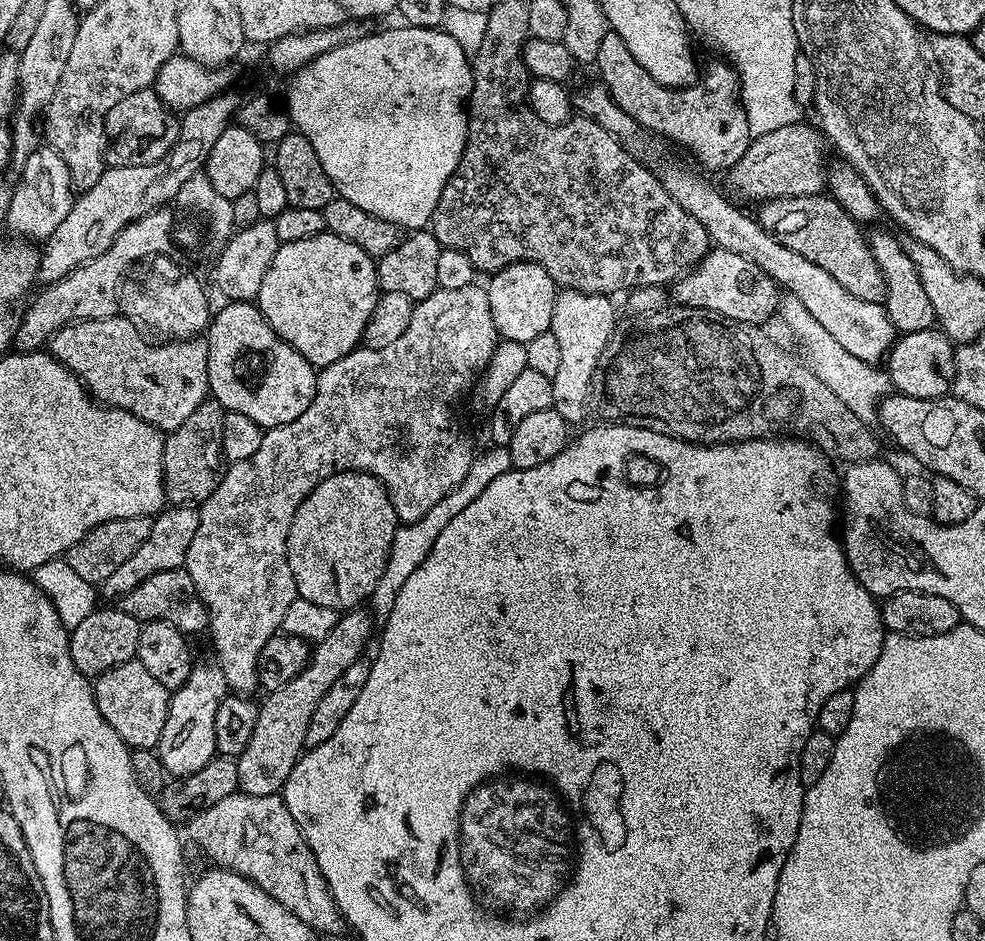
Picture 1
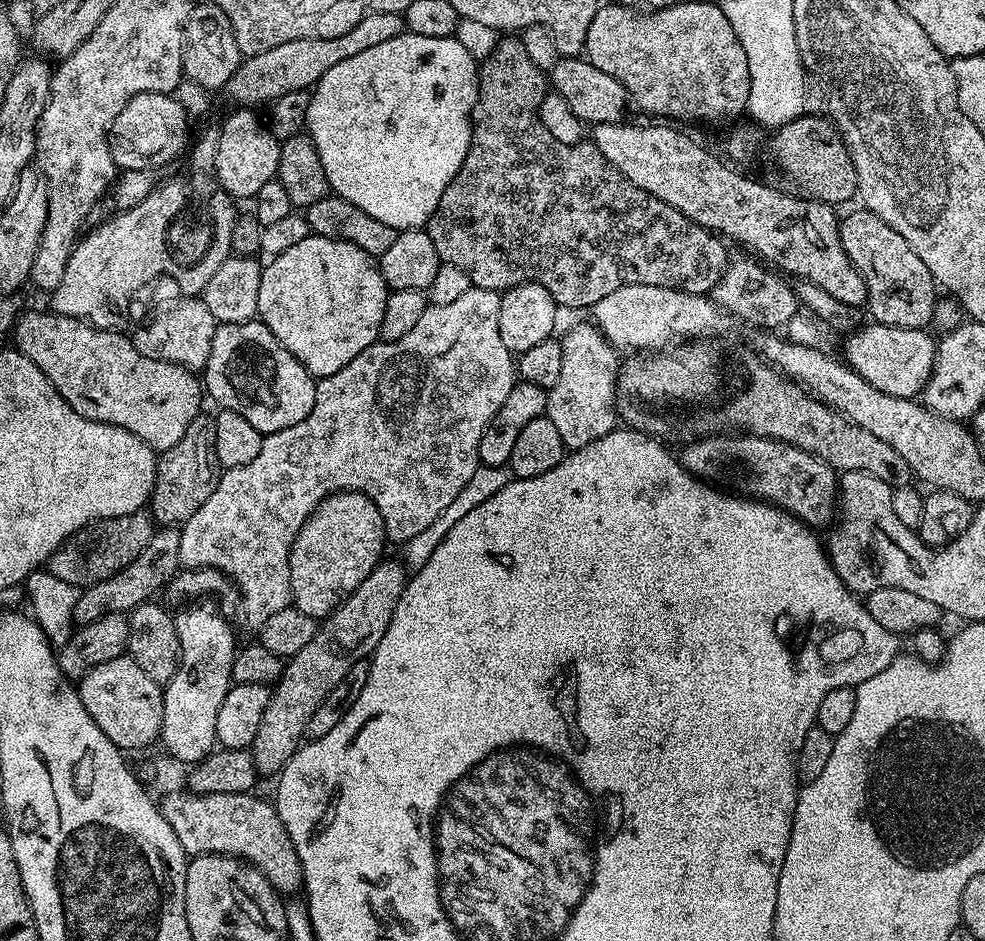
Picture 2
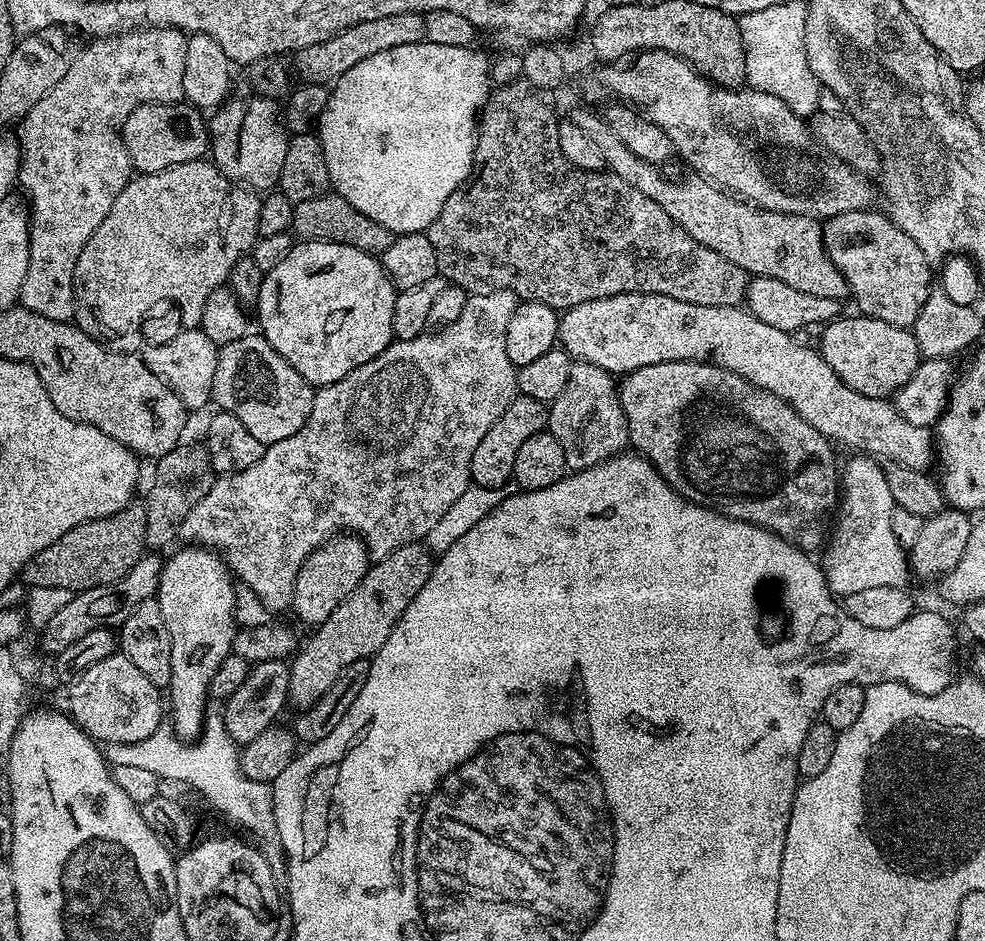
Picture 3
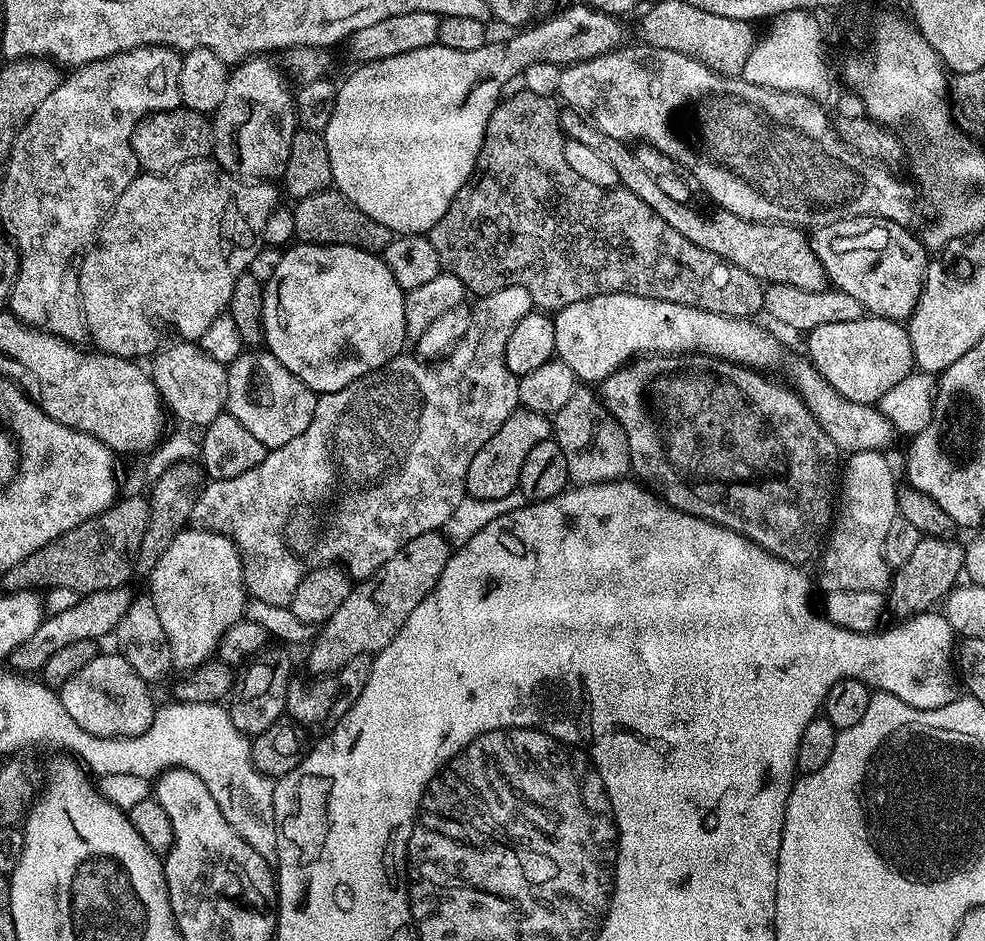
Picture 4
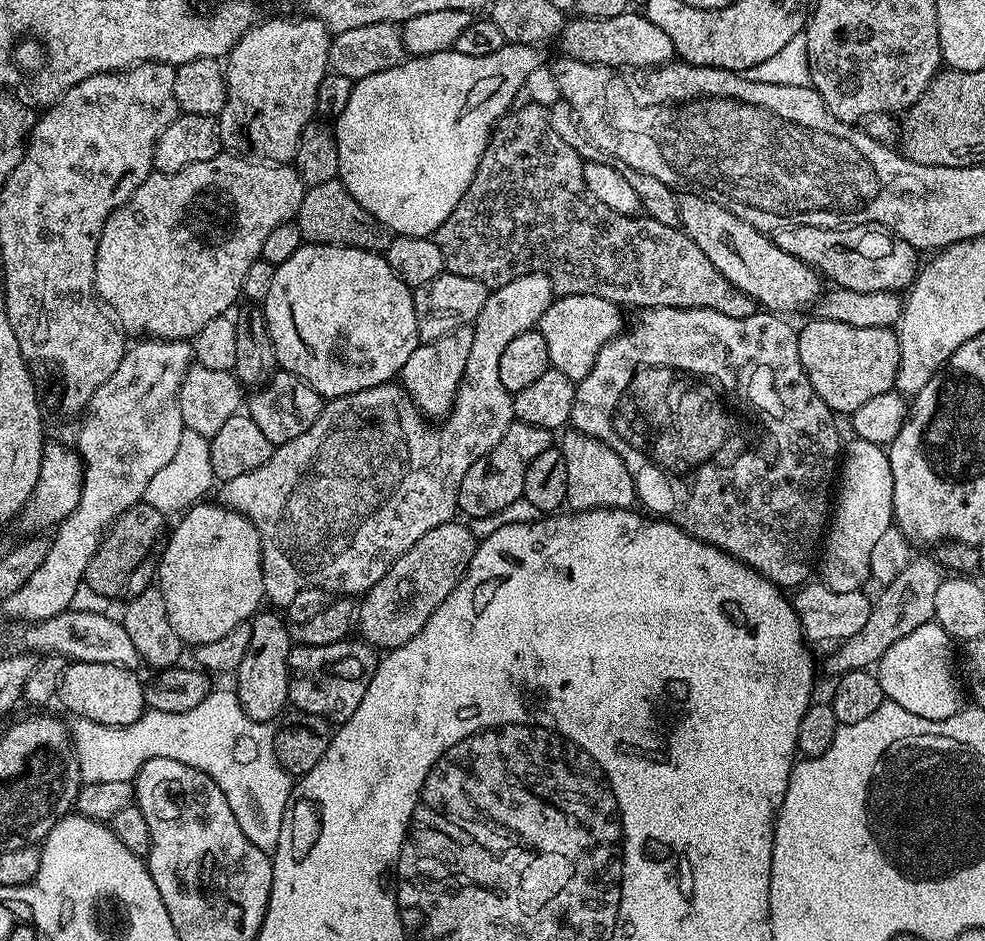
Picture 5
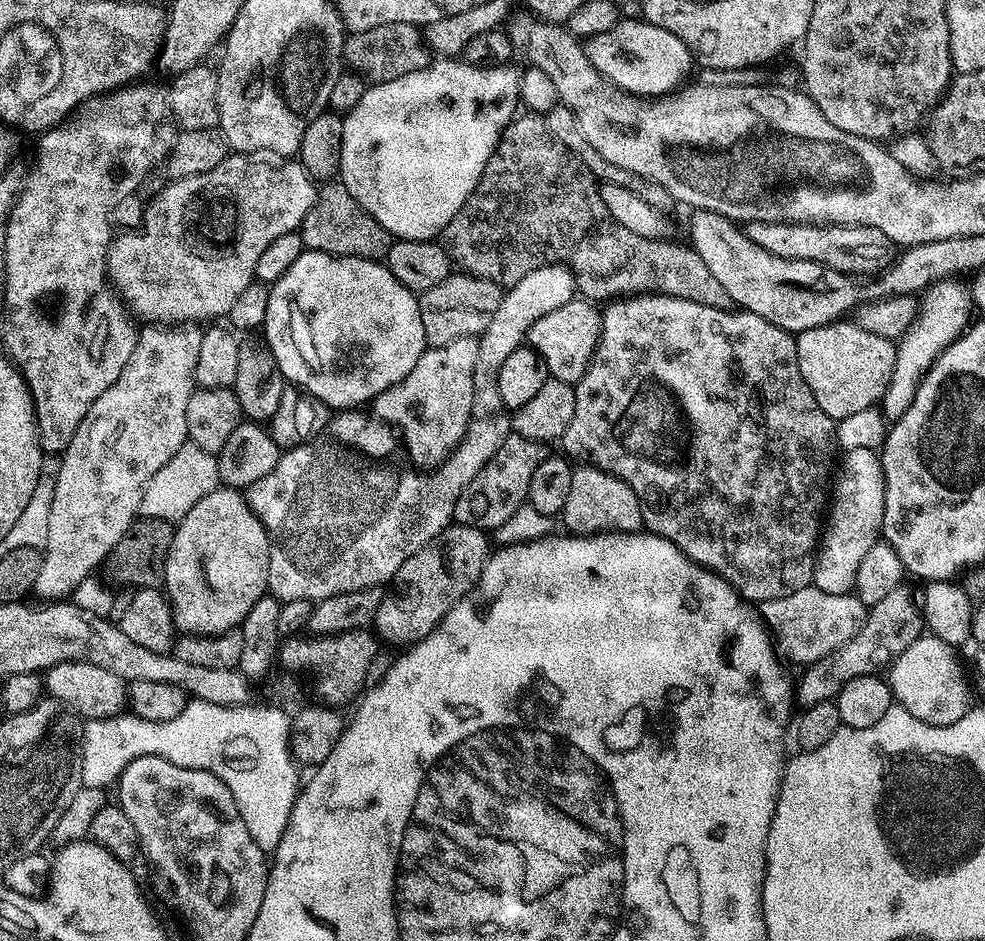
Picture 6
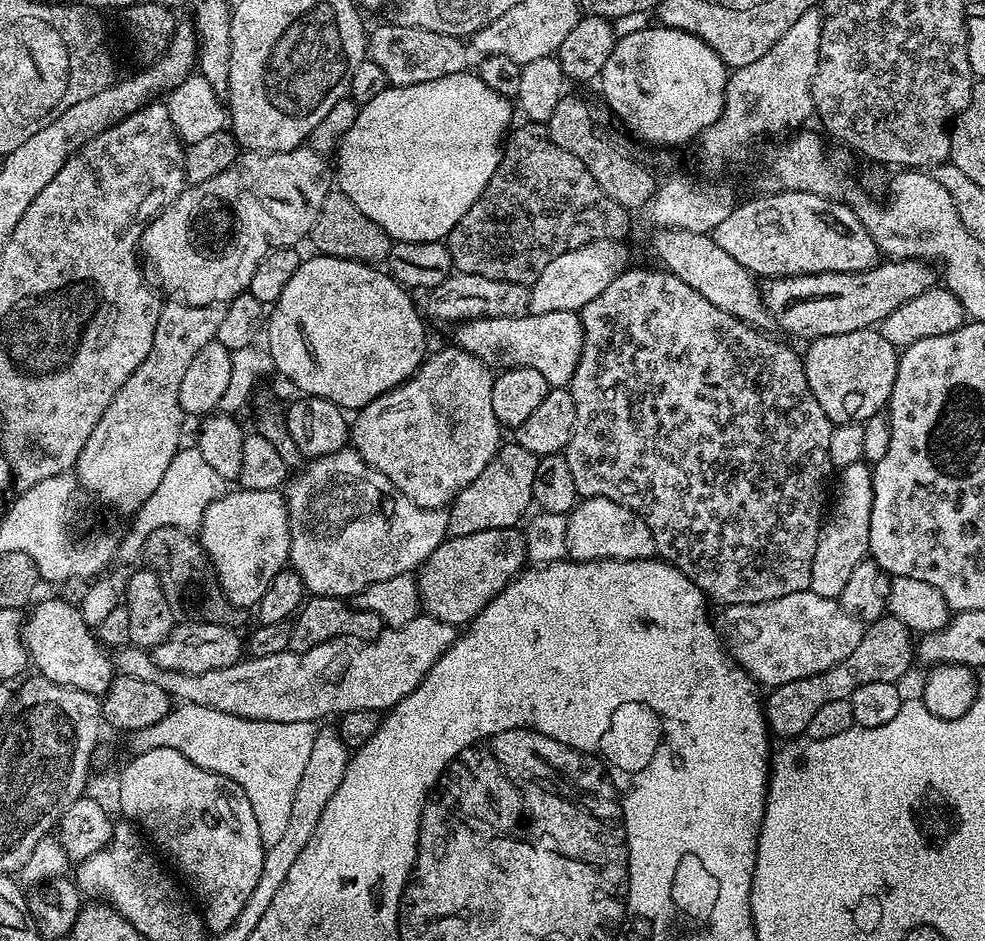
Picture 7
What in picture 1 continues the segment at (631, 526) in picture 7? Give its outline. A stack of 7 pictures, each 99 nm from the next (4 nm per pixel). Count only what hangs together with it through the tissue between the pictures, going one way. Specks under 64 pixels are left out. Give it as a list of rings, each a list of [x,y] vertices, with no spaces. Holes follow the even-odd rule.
[[[560,290],[556,293],[554,314],[552,315],[551,332],[558,338],[558,347],[562,354],[562,362],[558,366],[558,374],[552,377],[554,398],[552,407],[570,422],[576,422],[590,408],[592,379],[600,362],[604,347],[612,340],[612,333],[617,331],[616,308],[609,297],[604,294],[589,294]]]

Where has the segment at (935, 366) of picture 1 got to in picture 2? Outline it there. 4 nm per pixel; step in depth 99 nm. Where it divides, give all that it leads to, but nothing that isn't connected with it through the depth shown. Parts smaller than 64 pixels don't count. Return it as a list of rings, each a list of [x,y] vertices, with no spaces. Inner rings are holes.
[[[868,322],[865,328],[858,329],[845,342],[842,356],[849,368],[866,378],[870,386],[882,390],[882,394],[910,400],[923,393],[934,366],[937,341],[931,340],[928,334],[922,328],[899,328]]]

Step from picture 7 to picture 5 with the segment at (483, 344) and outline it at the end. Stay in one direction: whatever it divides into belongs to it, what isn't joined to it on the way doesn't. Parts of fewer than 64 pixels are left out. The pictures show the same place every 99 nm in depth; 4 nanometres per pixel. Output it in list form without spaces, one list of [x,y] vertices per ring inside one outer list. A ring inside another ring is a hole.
[[[590,294],[553,299],[538,325],[542,338],[546,338],[546,350],[550,350],[549,365],[566,374],[566,378],[577,382],[584,380],[586,374],[590,374],[600,348],[622,331],[620,312],[621,305]]]

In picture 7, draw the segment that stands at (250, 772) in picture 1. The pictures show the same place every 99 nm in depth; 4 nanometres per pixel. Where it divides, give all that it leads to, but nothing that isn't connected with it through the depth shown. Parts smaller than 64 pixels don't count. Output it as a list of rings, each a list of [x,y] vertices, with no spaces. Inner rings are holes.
[[[519,527],[448,536],[418,569],[420,607],[436,620],[453,626],[467,625],[520,575],[525,564],[524,534]]]

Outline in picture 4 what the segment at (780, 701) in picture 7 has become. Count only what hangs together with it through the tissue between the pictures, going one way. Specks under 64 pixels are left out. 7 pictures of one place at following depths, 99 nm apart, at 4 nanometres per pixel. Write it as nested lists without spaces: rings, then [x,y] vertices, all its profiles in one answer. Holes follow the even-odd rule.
[[[933,536],[922,538],[914,549],[914,554],[910,554],[909,560],[902,567],[895,569],[891,577],[886,589],[887,611],[900,616],[896,618],[920,616],[923,612],[933,611],[948,593],[957,587],[961,579],[960,572],[962,576],[965,571],[964,553],[965,549],[961,545],[959,548],[953,539],[938,540]]]

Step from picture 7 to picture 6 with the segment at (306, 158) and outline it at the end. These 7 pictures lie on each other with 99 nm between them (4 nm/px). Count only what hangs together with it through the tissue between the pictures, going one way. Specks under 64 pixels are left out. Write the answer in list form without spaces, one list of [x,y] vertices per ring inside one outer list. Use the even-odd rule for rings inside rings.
[[[229,154],[214,170],[206,170],[206,174],[194,174],[190,178],[172,180],[144,208],[144,221],[140,228],[133,232],[124,232],[113,239],[108,248],[108,275],[125,304],[141,321],[158,324],[183,324],[185,322],[205,322],[215,316],[227,317],[230,306],[238,299],[238,294],[246,290],[256,280],[254,266],[258,266],[258,258],[266,251],[266,246],[278,238],[278,234],[290,234],[297,231],[300,223],[306,218],[314,199],[314,181],[296,158],[261,158],[256,154]]]

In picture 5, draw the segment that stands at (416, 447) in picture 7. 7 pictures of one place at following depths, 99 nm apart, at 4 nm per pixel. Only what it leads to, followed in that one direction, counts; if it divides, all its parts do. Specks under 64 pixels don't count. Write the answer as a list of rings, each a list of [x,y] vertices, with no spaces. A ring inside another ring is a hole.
[[[463,324],[461,328],[454,329],[442,338],[421,342],[414,350],[414,354],[410,354],[406,366],[402,366],[398,380],[421,413],[429,417],[430,415],[443,417],[451,409],[453,402],[456,401],[460,383],[464,381],[466,362],[470,358],[473,346],[474,327]]]

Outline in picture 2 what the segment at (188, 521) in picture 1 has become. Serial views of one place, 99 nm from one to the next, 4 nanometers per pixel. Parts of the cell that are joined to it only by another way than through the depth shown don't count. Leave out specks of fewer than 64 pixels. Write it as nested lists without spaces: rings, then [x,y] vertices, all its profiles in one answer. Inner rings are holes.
[[[160,526],[153,531],[150,542],[146,542],[146,550],[130,562],[118,574],[106,578],[97,584],[89,584],[80,592],[74,608],[74,621],[77,625],[98,622],[108,612],[130,614],[138,605],[149,603],[156,591],[167,589],[168,583],[181,571],[180,563],[180,528],[176,526]]]

